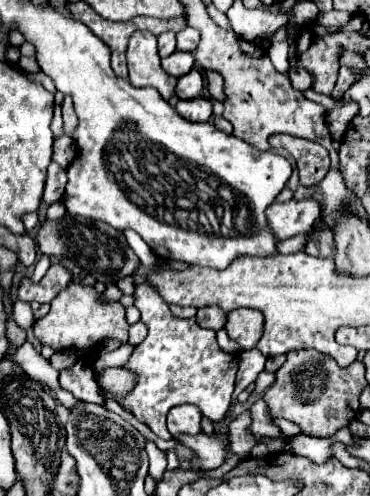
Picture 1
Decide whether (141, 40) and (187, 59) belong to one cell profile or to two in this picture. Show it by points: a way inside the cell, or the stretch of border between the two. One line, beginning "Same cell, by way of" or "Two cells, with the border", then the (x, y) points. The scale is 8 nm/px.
Two cells, with the border (161, 58), (161, 64), (164, 68), (164, 71), (177, 78)

